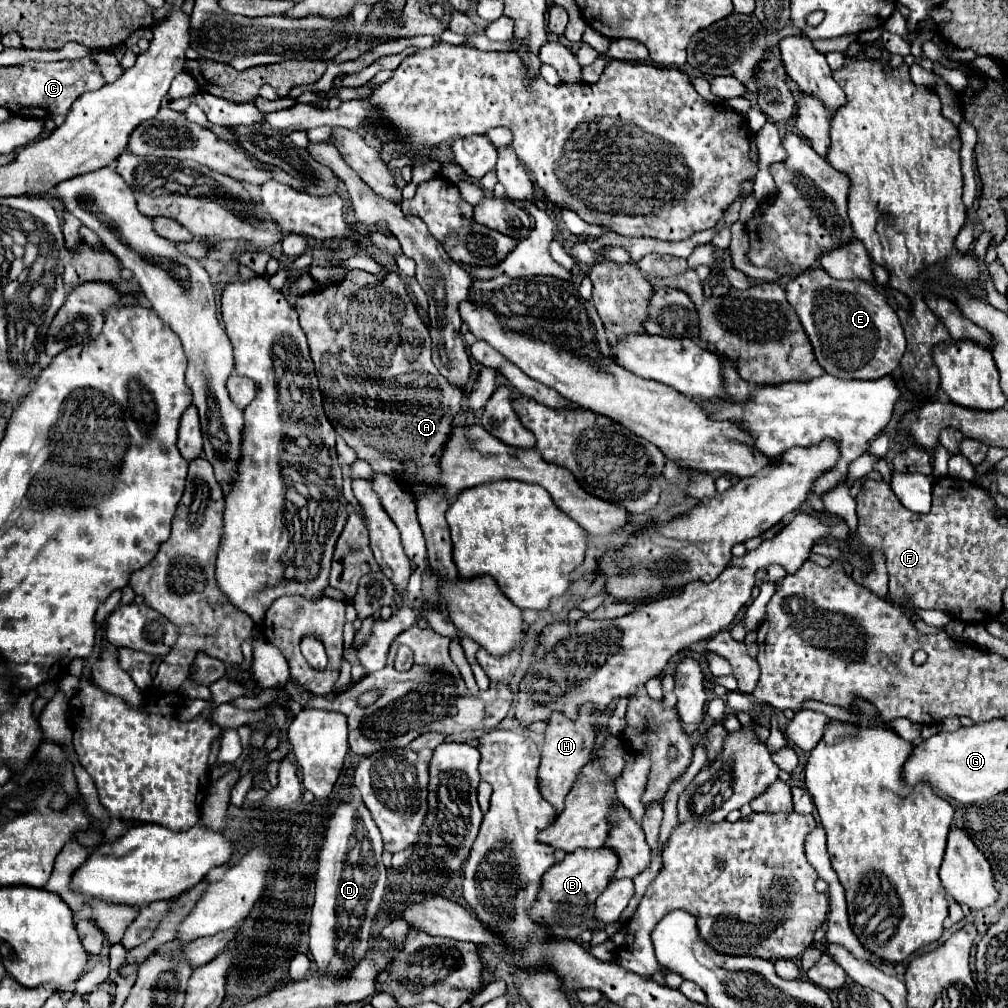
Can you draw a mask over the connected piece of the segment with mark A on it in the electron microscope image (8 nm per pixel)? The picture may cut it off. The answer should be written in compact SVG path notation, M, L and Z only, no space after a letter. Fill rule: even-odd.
M390 273L390 277L384 283L376 281L376 287L374 285L360 287L352 281L344 281L338 287L300 295L296 301L296 311L300 315L300 327L304 329L306 337L308 337L306 319L310 317L314 319L318 315L328 315L330 323L326 325L332 325L332 319L334 323L340 325L340 333L332 333L332 327L330 329L322 327L318 331L318 337L316 333L314 337L312 335L308 337L308 345L310 345L310 355L316 365L316 375L320 379L320 391L326 397L324 399L326 417L330 419L330 423L336 427L336 431L342 437L346 437L348 433L340 429L362 431L364 435L360 437L360 441L348 441L348 445L358 453L358 457L362 459L362 451L372 449L370 463L372 467L380 465L380 471L374 471L374 473L388 475L400 483L416 481L416 477L420 477L420 481L440 481L440 451L444 449L444 441L448 441L452 433L452 419L462 407L464 393L448 385L448 381L444 381L444 377L434 367L432 355L430 355L432 351L430 333L424 327L424 321L418 315L418 307L414 305L404 281L394 273ZM400 323L414 323L414 329L400 331ZM392 385L394 387L420 385L420 393L416 393L418 389L412 389L412 393L398 391Z

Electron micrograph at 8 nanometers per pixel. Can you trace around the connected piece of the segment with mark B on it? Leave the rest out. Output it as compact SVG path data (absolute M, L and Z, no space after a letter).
M576 849L576 853L566 855L562 863L554 863L552 869L544 873L538 899L528 911L530 919L552 931L556 939L578 939L580 933L588 929L596 897L608 887L616 869L618 857L612 849Z

